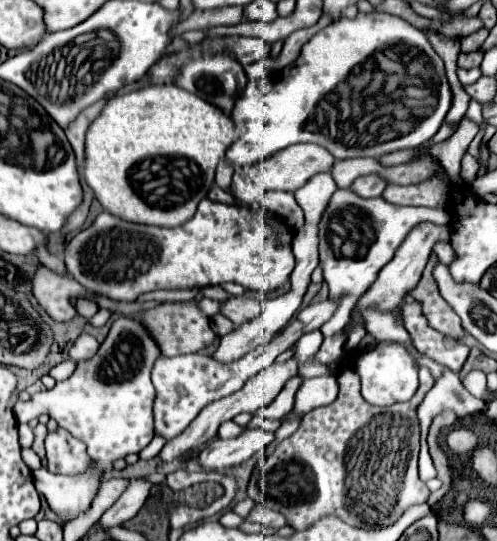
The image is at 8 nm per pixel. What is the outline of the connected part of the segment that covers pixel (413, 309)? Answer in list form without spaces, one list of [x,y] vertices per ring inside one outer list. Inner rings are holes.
[[[417,302],[411,304],[403,304],[401,306],[401,318],[403,318],[403,326],[405,330],[411,334],[413,346],[421,352],[427,354],[429,358],[433,358],[435,362],[439,362],[441,366],[459,372],[469,356],[469,348],[447,338],[447,336],[439,336],[437,330],[429,328],[425,316],[421,314],[421,306]]]

